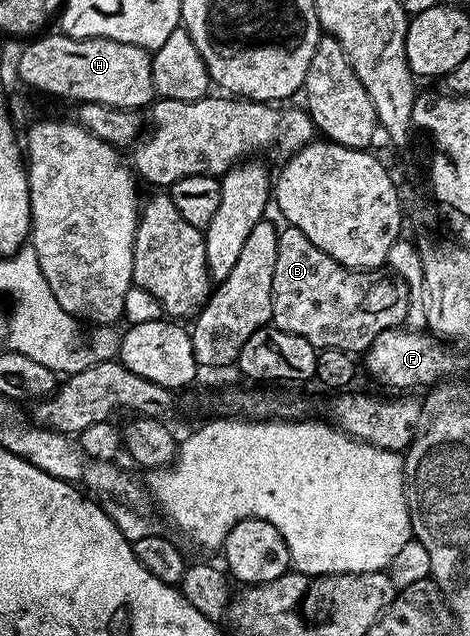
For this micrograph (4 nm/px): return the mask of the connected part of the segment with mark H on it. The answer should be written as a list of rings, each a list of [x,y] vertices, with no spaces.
[[[60,31],[48,33],[30,40],[30,45],[22,51],[21,58],[17,61],[17,73],[23,84],[50,93],[53,97],[66,97],[72,103],[90,101],[109,105],[113,109],[141,111],[145,104],[146,108],[154,100],[153,59],[150,50],[140,49],[138,45],[131,43],[119,43],[112,36],[94,35],[87,39],[75,39]]]

